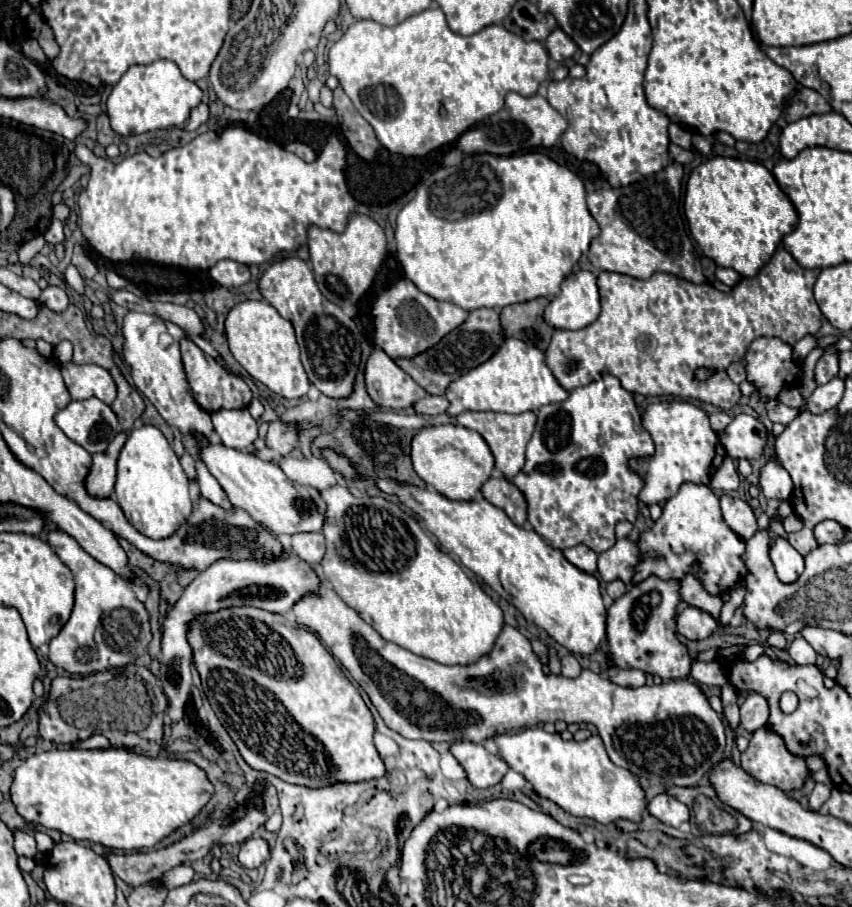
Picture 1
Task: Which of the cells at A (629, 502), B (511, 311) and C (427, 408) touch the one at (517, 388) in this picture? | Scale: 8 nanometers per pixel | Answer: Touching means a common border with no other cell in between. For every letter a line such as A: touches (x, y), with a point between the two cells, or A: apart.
A: touches (554, 402)
B: touches (527, 342)
C: touches (448, 405)

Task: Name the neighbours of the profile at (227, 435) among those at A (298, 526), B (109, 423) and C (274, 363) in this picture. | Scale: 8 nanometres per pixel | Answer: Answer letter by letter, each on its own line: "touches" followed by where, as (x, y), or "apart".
A: touches (231, 447)
B: apart
C: apart

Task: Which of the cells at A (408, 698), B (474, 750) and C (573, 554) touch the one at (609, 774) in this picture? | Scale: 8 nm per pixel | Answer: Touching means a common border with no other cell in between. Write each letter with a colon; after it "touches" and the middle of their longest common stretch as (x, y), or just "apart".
A: touches (612, 760)
B: touches (505, 761)
C: apart

